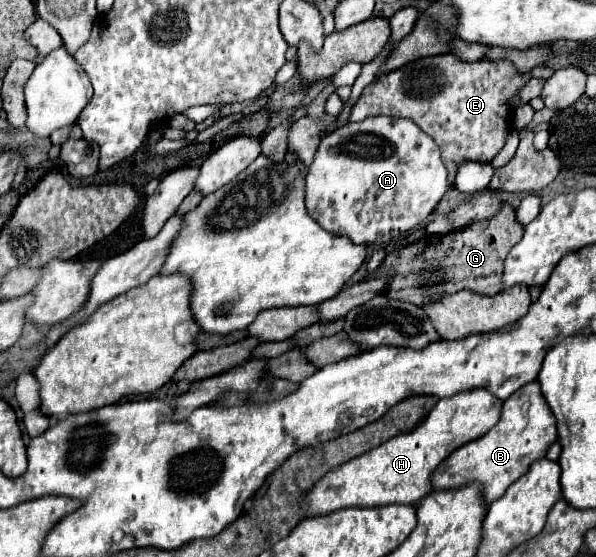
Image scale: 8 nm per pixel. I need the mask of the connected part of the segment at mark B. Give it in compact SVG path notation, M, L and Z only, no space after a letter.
M530 382L504 402L502 418L490 432L474 442L464 444L436 468L436 472L432 474L432 488L450 490L478 480L482 484L486 504L490 504L500 498L510 484L526 474L536 460L544 458L556 438L556 420L540 392L540 384Z

